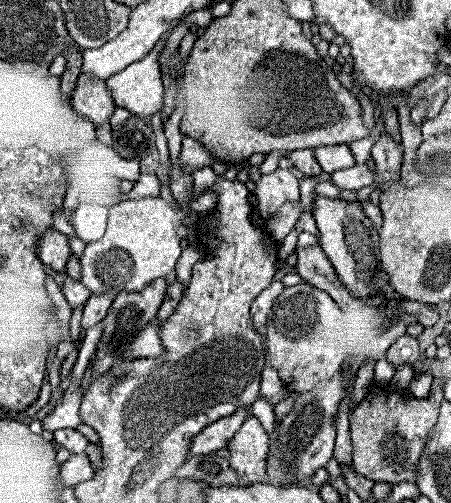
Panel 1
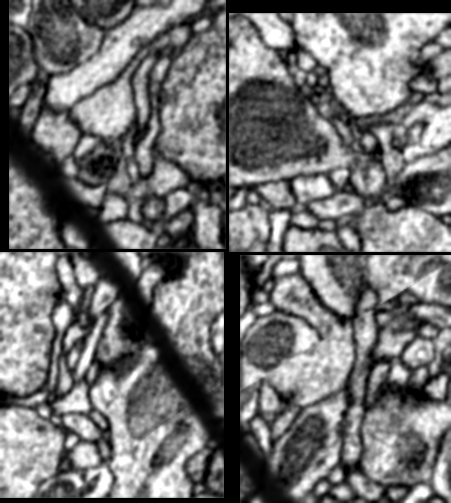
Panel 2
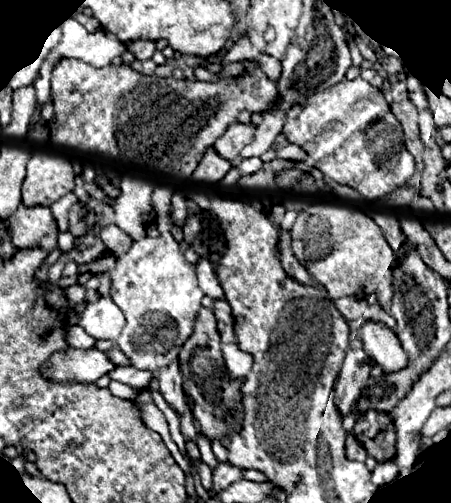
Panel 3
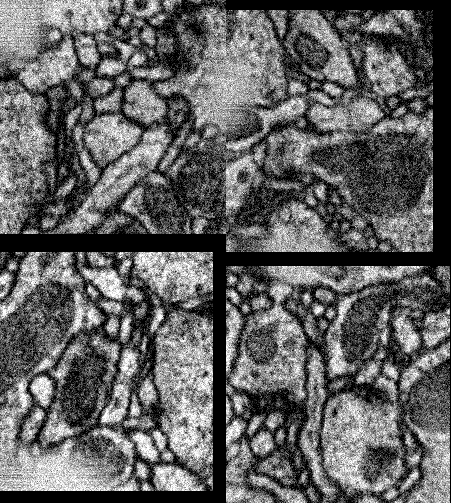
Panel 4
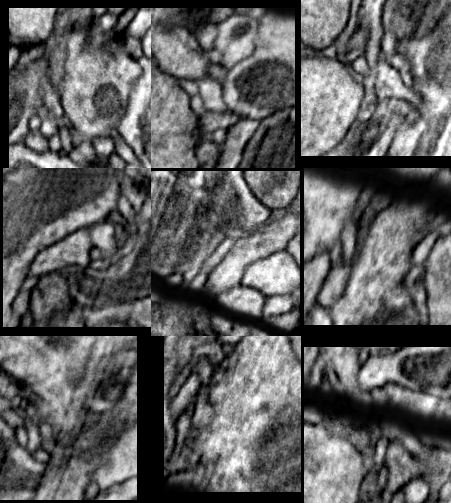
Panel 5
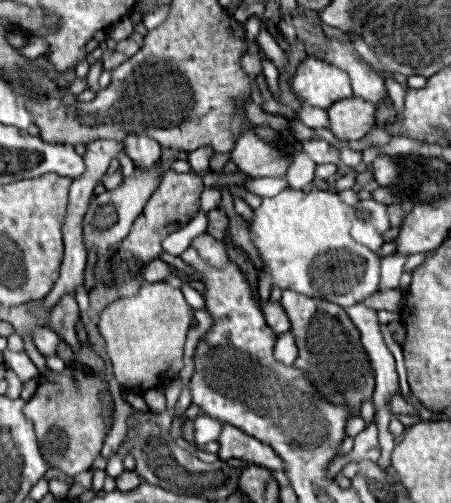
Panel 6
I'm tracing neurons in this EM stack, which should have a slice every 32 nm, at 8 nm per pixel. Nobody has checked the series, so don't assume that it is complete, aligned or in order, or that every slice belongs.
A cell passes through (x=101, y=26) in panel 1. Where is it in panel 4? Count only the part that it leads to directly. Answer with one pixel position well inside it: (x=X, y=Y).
(x=152, y=202)

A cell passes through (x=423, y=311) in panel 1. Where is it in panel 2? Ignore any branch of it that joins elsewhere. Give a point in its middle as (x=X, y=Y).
(x=442, y=318)

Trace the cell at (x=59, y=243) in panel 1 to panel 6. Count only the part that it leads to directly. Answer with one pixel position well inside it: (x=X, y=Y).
(x=425, y=227)

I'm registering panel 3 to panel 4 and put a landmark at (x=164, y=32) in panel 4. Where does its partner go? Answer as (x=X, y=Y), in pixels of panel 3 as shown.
(x=62, y=307)

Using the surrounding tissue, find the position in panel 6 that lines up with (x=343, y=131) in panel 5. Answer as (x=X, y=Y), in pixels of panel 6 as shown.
(x=412, y=494)

